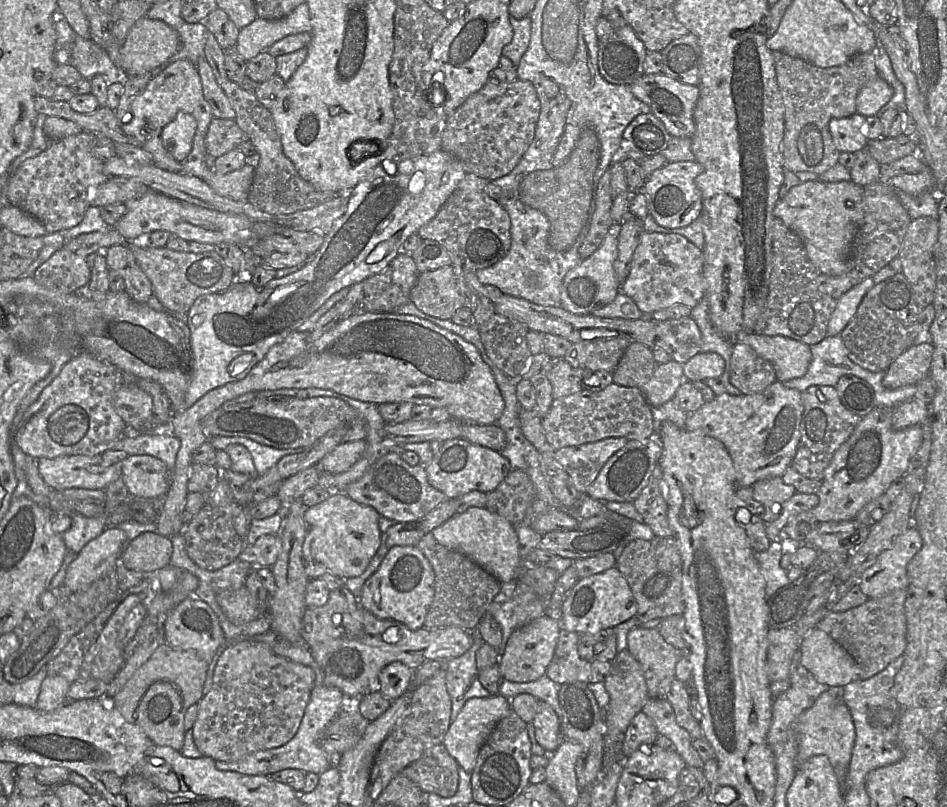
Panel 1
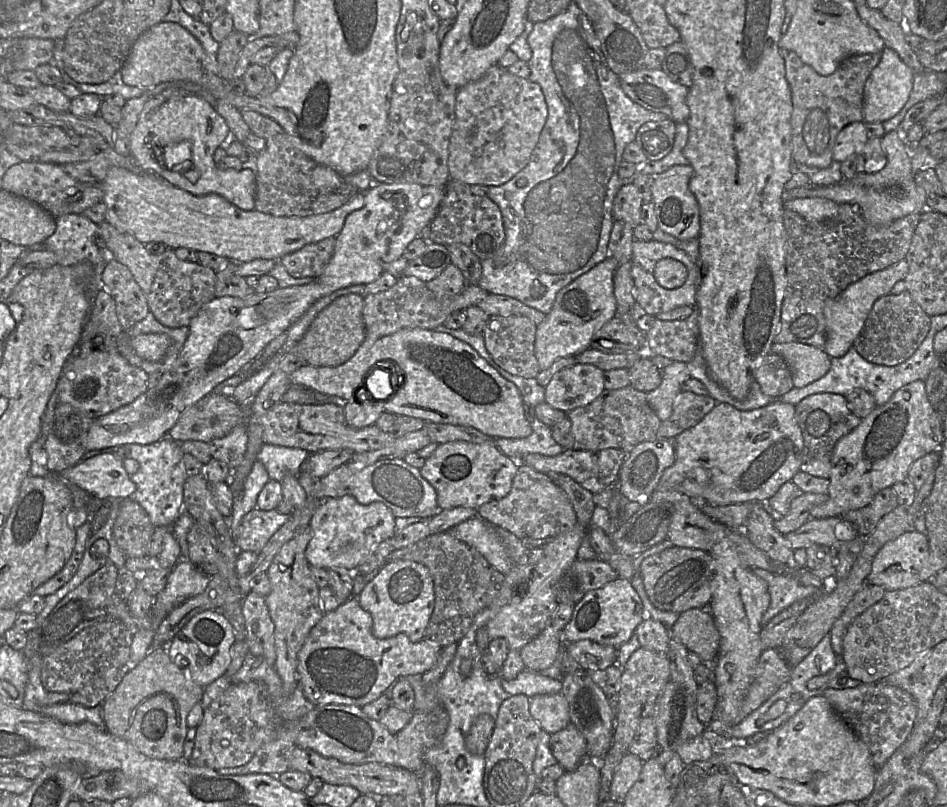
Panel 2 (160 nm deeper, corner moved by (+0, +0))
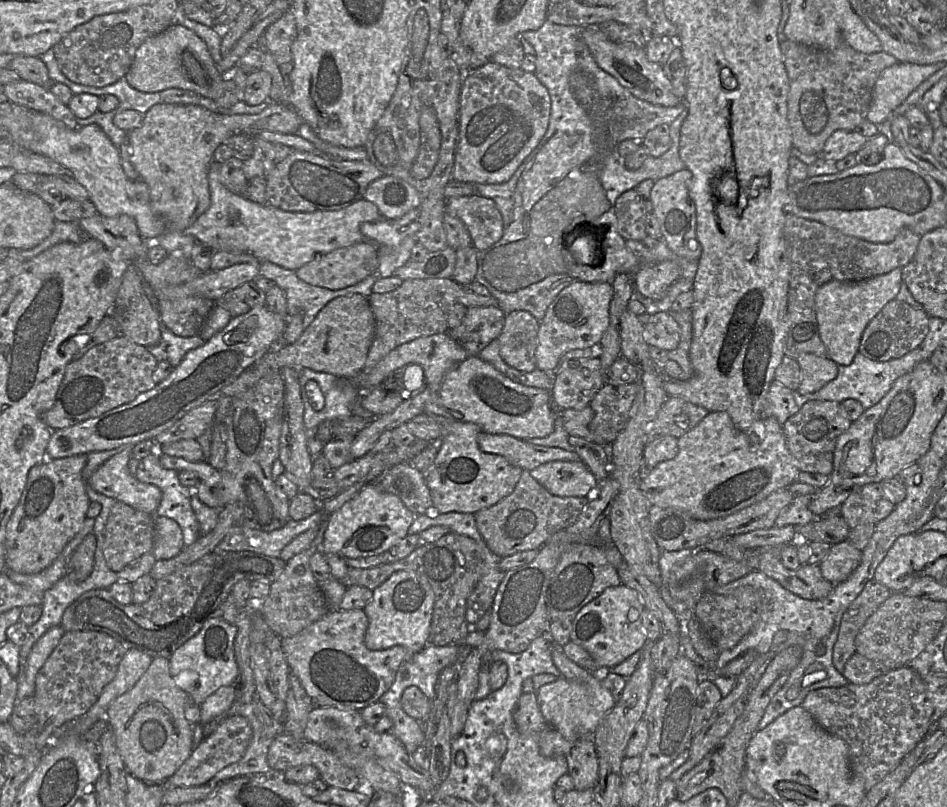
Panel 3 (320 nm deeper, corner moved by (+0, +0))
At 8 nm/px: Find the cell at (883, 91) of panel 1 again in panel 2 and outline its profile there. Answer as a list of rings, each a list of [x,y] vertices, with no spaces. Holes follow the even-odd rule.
[[[891,48],[882,50],[882,58],[868,77],[864,87],[864,122],[885,122],[893,118],[905,106],[913,89],[915,72],[907,66]]]

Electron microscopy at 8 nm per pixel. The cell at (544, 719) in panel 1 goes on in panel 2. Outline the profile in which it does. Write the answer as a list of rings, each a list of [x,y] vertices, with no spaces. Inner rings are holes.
[[[571,723],[550,735],[550,749],[565,771],[574,771],[587,758],[586,741]]]

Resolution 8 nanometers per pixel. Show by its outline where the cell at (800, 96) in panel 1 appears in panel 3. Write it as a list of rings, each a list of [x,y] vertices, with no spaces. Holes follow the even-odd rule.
[[[787,40],[780,43],[780,49],[790,84],[788,121],[793,146],[808,155],[819,155],[834,131],[856,129],[868,114],[872,91],[880,73],[898,62],[894,56],[886,52],[865,54],[856,51],[844,42],[833,50],[823,50]]]

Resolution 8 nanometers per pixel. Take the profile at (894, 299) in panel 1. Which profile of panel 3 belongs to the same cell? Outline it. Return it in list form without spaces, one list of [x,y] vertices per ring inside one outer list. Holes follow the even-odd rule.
[[[893,299],[867,325],[858,351],[873,361],[884,362],[900,358],[924,341],[929,332],[929,319],[930,316],[924,309]]]

